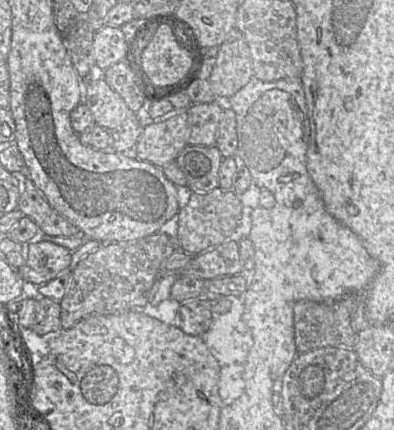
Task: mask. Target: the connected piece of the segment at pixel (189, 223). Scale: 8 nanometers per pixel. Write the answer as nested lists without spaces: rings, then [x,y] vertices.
[[[217,187],[207,192],[192,192],[188,203],[180,209],[177,215],[177,238],[180,250],[198,255],[224,241],[232,240],[241,212],[240,197],[233,190],[223,190]]]

